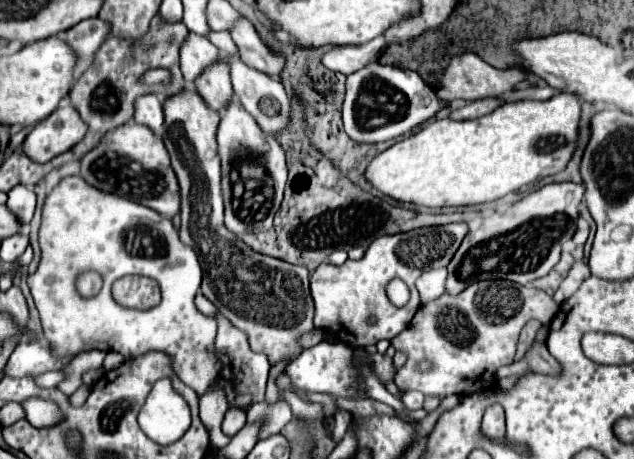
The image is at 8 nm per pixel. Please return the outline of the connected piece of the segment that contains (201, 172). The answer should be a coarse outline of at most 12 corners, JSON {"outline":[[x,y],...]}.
{"outline":[[164,100],[182,194],[180,240],[202,294],[270,366],[304,350],[304,266],[224,226],[218,112]]}

